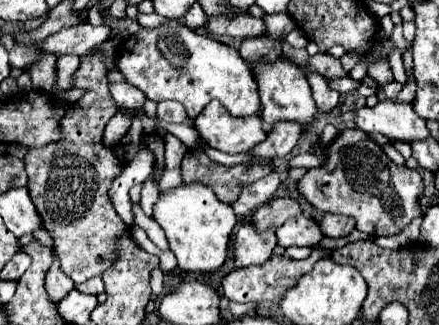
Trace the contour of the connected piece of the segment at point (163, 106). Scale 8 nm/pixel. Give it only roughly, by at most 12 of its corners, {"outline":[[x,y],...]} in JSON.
{"outline":[[177,101],[157,103],[157,117],[167,123],[187,123]]}

